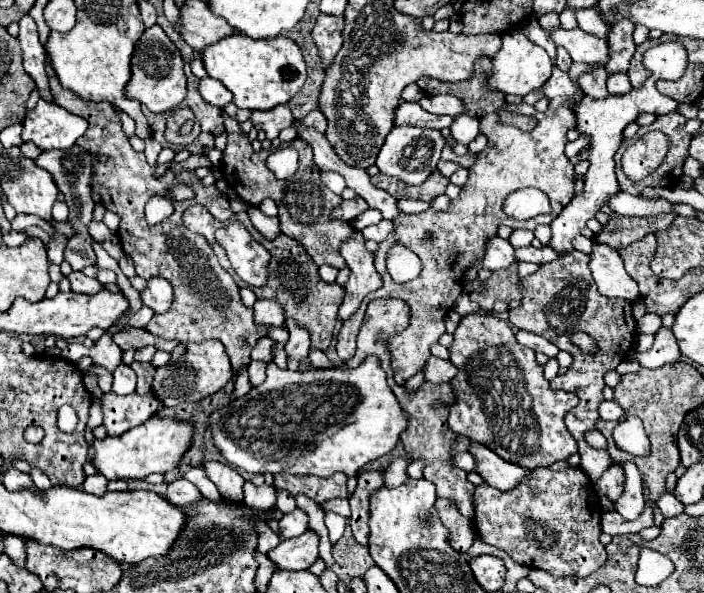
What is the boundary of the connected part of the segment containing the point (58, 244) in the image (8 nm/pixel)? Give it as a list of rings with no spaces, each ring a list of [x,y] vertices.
[[[56,232],[48,246],[48,259],[51,263],[60,265],[64,261],[64,244],[66,244],[66,238]]]

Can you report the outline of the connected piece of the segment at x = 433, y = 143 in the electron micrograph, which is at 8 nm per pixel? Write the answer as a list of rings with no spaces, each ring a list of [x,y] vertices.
[[[394,126],[390,134],[386,136],[384,146],[380,148],[380,154],[376,158],[376,166],[382,174],[402,178],[410,186],[418,186],[424,182],[434,170],[440,160],[440,152],[444,146],[444,136],[434,128],[422,128],[422,126]]]

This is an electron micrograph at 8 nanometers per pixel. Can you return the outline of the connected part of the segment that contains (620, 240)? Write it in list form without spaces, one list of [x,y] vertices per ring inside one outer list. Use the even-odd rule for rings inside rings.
[[[662,214],[656,218],[628,218],[628,216],[620,216],[620,218],[610,218],[610,222],[604,226],[604,230],[600,234],[594,236],[596,242],[602,244],[610,244],[612,248],[624,248],[636,240],[642,240],[648,232],[658,232],[658,230],[666,230],[672,220],[676,216],[674,214]]]

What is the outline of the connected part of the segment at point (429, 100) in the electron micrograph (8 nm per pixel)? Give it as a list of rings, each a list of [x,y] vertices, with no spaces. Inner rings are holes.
[[[434,94],[434,96],[424,96],[420,100],[424,110],[434,112],[434,114],[448,114],[448,116],[458,116],[462,112],[462,102],[456,96],[450,94]]]

